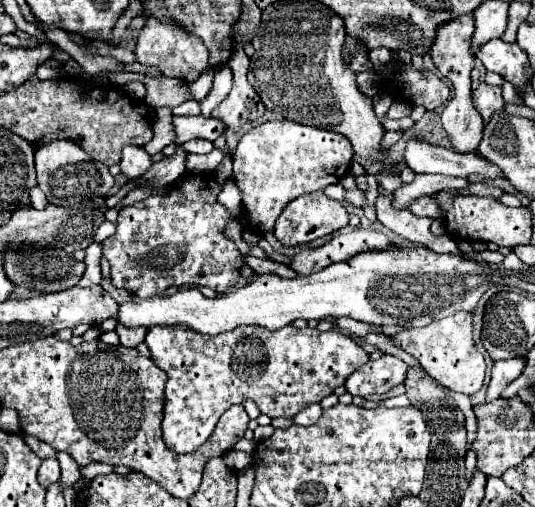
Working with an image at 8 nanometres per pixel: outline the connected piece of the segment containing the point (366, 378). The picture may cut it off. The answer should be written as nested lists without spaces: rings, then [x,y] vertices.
[[[384,354],[380,360],[370,360],[362,368],[346,380],[346,390],[354,396],[380,396],[392,390],[394,386],[402,384],[406,378],[408,366],[390,354]]]

